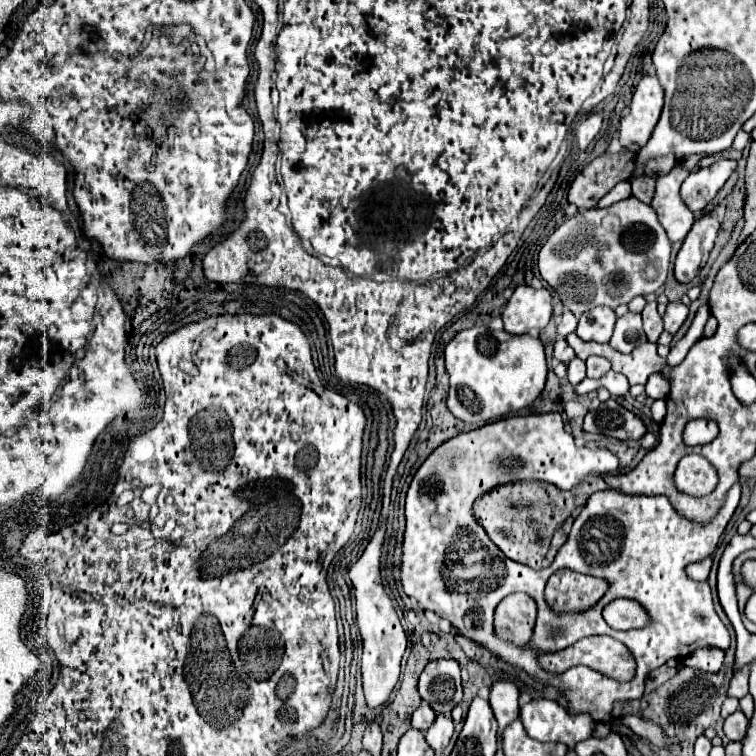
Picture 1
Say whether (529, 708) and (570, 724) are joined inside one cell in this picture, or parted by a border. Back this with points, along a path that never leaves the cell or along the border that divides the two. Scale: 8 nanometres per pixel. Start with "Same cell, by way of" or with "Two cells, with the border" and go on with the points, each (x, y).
Same cell, by way of (560, 713)

